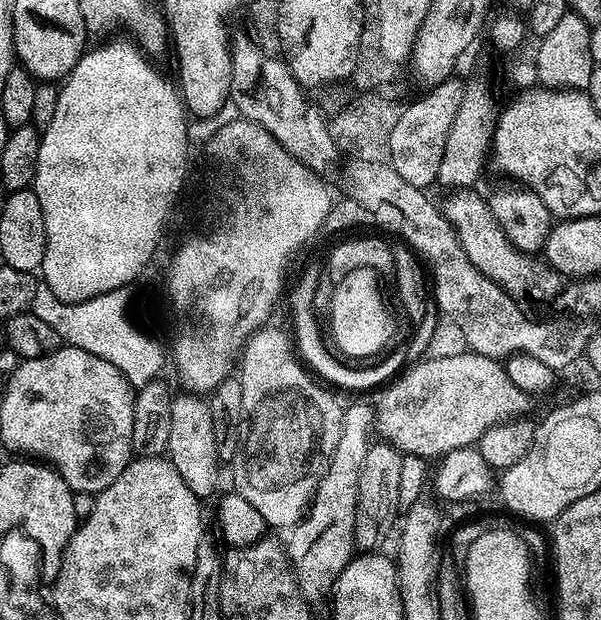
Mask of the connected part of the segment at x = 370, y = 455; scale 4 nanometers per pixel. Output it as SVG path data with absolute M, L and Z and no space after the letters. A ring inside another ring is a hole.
M383 439L373 440L372 446L366 451L366 460L362 463L362 475L358 475L358 503L356 504L356 518L354 519L355 548L360 551L376 551L381 548L384 536L395 530L398 525L398 514L401 512L398 503L398 490L402 472L402 459L405 454L393 444Z

